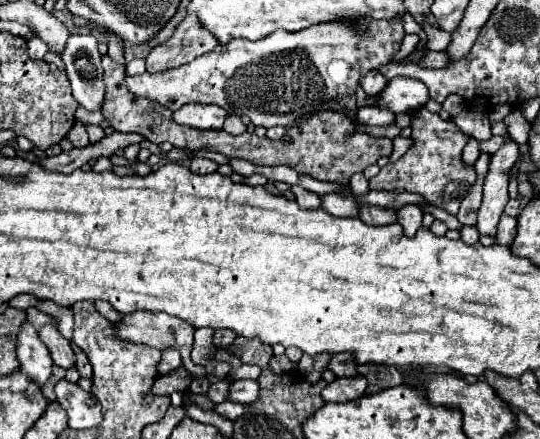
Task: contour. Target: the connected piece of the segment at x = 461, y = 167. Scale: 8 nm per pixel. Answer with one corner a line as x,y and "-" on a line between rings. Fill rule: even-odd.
421,108
413,114
411,128
411,138
415,140
415,144
397,162
383,166
381,172
369,180
369,186
371,190
419,194
427,200
427,204
443,208
445,212
455,216
461,200
475,182
475,170
461,160
461,152
469,142
469,136
463,134
453,120
445,122
439,118
439,114
433,114
427,108

